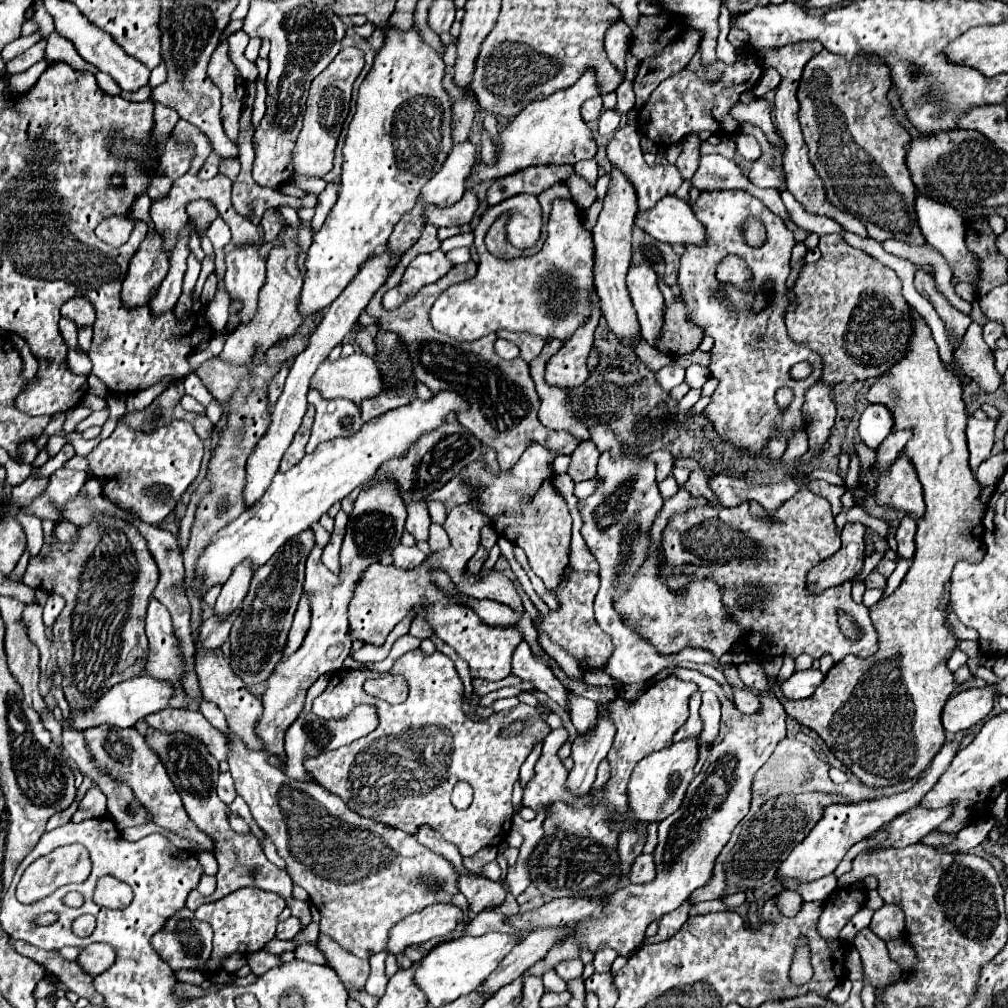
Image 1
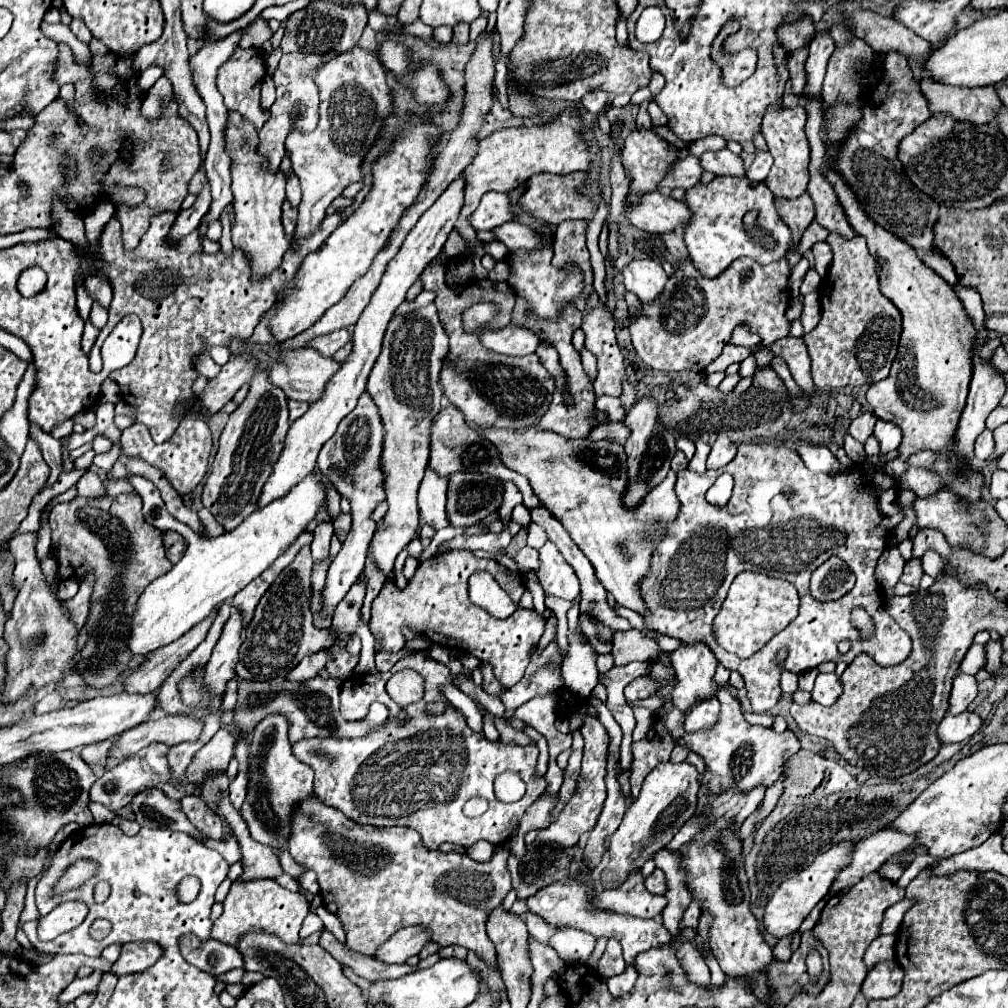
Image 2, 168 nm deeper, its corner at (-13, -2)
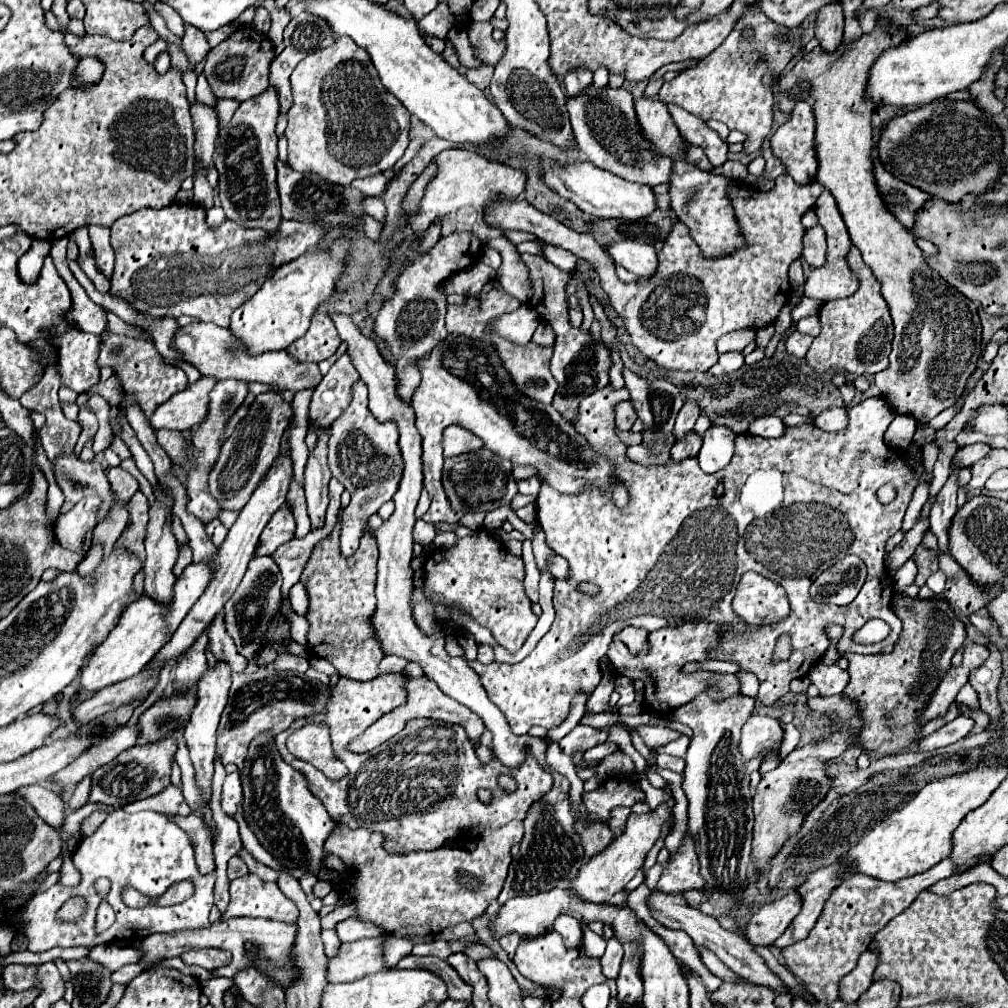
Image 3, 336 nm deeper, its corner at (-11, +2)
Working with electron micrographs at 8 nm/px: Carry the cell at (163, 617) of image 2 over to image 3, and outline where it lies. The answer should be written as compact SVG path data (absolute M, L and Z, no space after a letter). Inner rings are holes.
M212 561L198 563L198 565L192 563L184 569L182 577L176 581L174 603L168 609L160 607L146 595L142 595L136 603L132 603L120 617L118 625L110 631L108 639L94 651L88 665L82 669L82 677L80 677L82 689L96 693L104 687L110 687L114 683L134 677L156 655L156 651L160 651L160 647L170 639L172 631L176 631L184 615L190 611L192 603L196 603L196 599L204 593L204 587L208 587L210 577L212 577Z

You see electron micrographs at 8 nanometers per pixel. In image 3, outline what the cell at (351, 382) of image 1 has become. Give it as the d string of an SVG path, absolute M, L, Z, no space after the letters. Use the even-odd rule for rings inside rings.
M190 323L186 327L180 327L176 335L172 337L172 349L182 355L186 363L196 367L200 375L210 375L216 379L244 379L244 381L260 381L260 383L270 383L280 391L290 391L298 393L302 389L316 387L322 379L322 373L316 363L296 363L292 355L286 351L272 351L272 353L262 353L262 355L246 355L242 349L230 351L226 347L232 345L232 335L228 335L228 329L218 327L214 323Z

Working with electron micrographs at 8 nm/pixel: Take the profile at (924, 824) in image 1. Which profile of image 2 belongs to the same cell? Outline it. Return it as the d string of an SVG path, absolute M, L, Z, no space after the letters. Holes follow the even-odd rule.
M890 827L880 829L878 833L872 833L870 837L866 837L864 841L860 841L856 845L852 863L842 869L842 873L830 887L830 895L840 893L840 891L848 889L850 885L858 883L864 875L878 871L878 867L882 867L882 863L886 863L890 857L902 853L904 849L908 849L910 843L914 843L914 841L916 841L914 835L906 835L906 833L890 829Z

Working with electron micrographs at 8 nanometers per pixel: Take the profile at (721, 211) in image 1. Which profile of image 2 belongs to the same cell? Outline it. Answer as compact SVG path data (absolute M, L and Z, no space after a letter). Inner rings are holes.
M716 177L710 185L700 185L692 187L686 195L686 205L690 207L694 221L690 221L684 231L686 231L686 247L690 253L692 265L704 275L704 277L718 277L722 275L732 261L736 261L742 255L748 255L752 259L772 259L780 261L792 247L792 231L790 227L782 221L774 207L774 195L764 183L754 183L750 179L734 179L734 177ZM746 211L758 211L758 225L762 225L775 241L778 241L774 251L762 249L758 243L750 241L750 237L744 233L742 227L742 215Z

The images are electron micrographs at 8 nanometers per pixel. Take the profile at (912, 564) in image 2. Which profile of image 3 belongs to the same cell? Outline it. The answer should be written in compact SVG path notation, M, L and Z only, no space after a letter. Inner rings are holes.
M918 545L916 553L914 553L914 563L918 565L918 577L916 577L916 585L922 587L926 583L926 579L938 571L938 555L936 551Z

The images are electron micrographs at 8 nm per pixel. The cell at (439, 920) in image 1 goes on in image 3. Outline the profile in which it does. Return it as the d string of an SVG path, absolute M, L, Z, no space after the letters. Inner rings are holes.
M384 937L342 943L338 953L328 959L328 983L348 983L362 979L364 975L378 973L384 967L382 943Z

